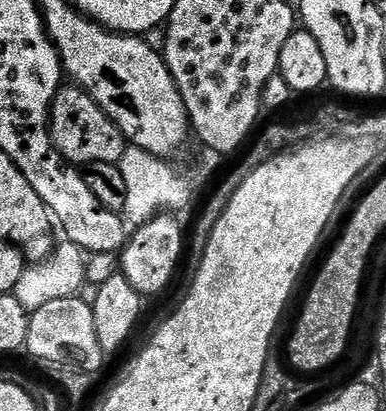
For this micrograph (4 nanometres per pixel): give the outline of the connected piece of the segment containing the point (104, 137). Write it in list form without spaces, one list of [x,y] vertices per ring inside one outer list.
[[[74,85],[60,86],[55,94],[55,100],[51,102],[51,140],[53,145],[63,154],[63,158],[72,165],[82,165],[84,163],[118,163],[119,158],[123,156],[128,149],[128,142],[124,139],[119,127],[111,120],[107,114],[93,101],[89,92],[82,87]]]

